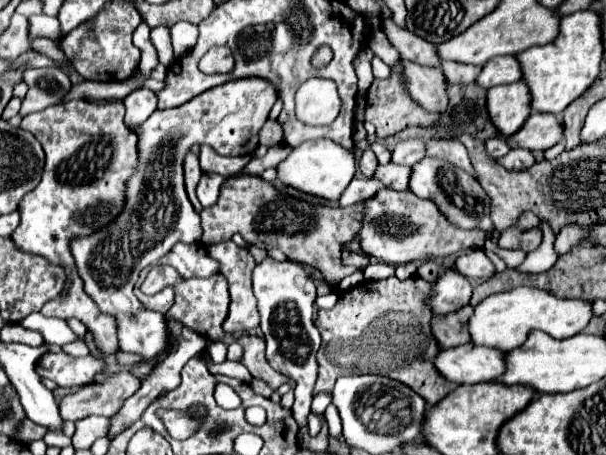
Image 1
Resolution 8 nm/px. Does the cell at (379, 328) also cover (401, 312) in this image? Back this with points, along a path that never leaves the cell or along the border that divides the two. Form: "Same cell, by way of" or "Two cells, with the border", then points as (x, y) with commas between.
Same cell, by way of (389, 316)

